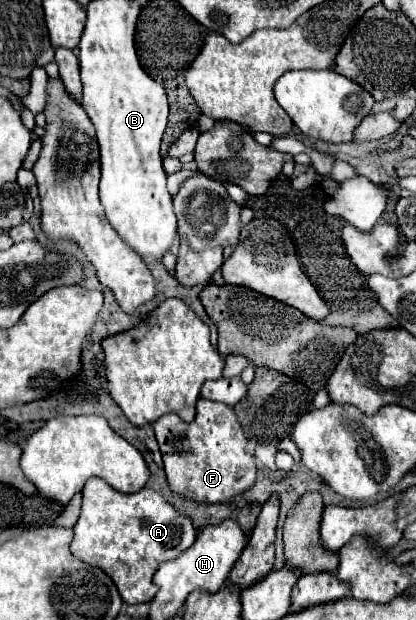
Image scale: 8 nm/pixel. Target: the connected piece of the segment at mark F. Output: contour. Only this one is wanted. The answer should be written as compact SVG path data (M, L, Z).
M199 398L199 410L193 422L183 422L177 414L165 414L153 424L153 430L173 492L191 500L217 504L227 502L253 486L257 466L253 456L245 452L247 438L231 406Z

